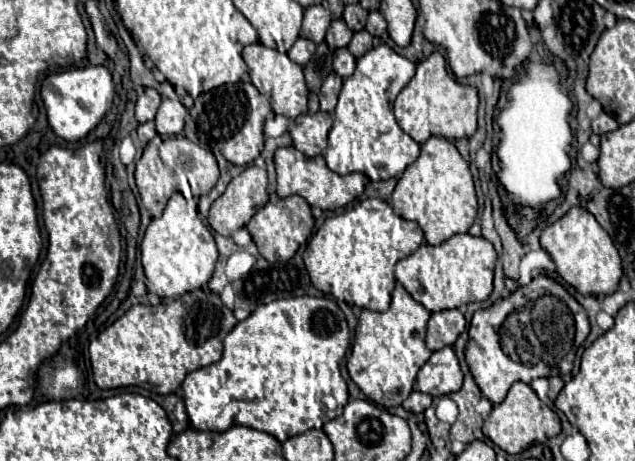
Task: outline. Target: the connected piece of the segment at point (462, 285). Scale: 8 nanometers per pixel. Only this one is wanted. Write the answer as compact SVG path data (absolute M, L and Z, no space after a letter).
M459 233L439 245L423 243L415 253L403 257L395 265L395 279L431 313L455 309L473 301L485 301L493 291L493 267L497 253L485 237Z

